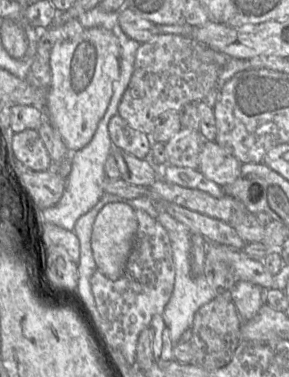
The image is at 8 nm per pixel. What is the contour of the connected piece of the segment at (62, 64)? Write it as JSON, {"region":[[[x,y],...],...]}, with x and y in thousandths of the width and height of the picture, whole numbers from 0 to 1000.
{"region":[[[356,72],[298,74],[273,95],[260,98],[256,103],[242,109],[221,109],[215,114],[197,114],[194,119],[187,119],[173,138],[170,164],[173,164],[173,186],[176,186],[176,220],[163,241],[156,297],[166,305],[166,318],[204,350],[228,390],[242,398],[246,406],[263,403],[291,393],[315,374],[315,369],[322,366],[332,350],[339,326],[360,308],[370,284],[377,279],[377,271],[384,265],[391,249],[394,218],[412,204],[415,135],[412,135],[408,106],[401,95],[367,74]]]}

